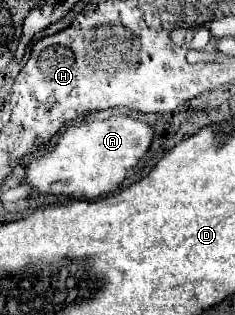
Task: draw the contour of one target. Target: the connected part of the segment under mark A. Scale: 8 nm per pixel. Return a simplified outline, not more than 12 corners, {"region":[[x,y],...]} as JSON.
{"region":[[129,116],[69,126],[25,166],[31,196],[99,198],[147,152]]}

